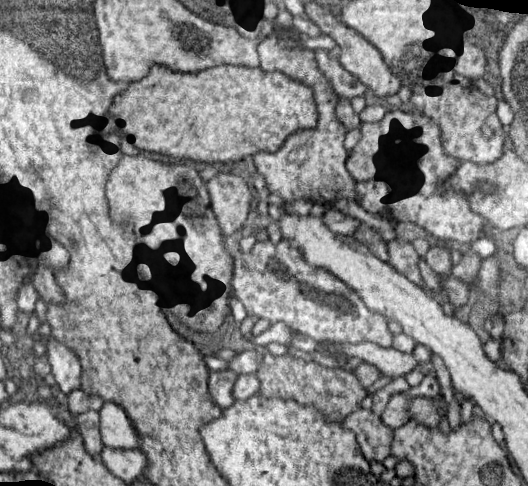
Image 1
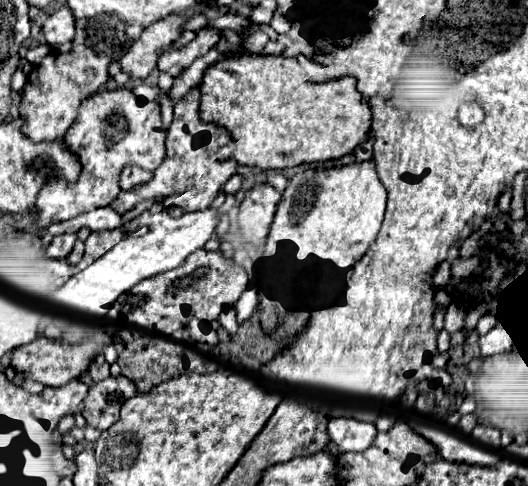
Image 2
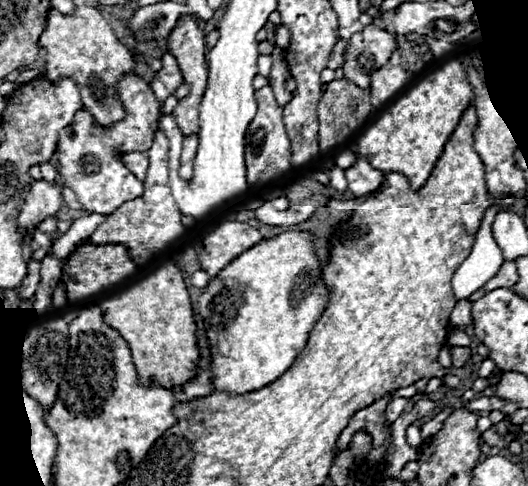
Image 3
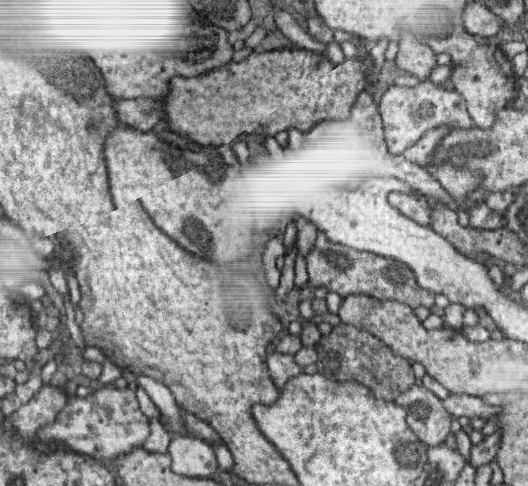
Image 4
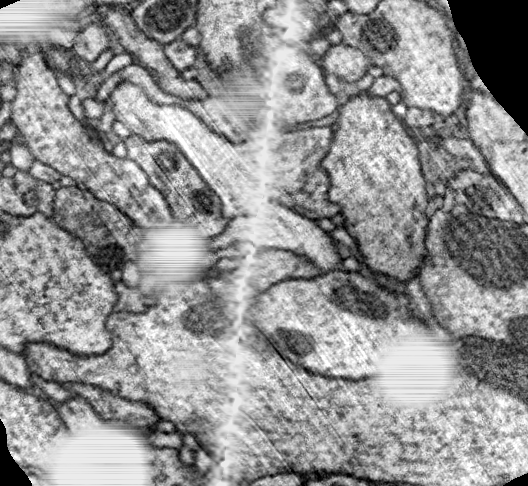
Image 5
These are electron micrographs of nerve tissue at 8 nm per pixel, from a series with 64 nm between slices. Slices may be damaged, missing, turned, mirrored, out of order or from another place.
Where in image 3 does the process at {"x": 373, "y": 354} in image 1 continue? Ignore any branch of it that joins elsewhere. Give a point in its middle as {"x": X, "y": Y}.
{"x": 279, "y": 73}

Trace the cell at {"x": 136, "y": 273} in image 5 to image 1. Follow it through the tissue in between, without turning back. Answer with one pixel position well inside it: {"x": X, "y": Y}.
{"x": 245, "y": 387}

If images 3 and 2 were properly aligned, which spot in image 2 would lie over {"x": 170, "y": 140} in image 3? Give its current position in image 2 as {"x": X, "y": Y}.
{"x": 117, "y": 215}

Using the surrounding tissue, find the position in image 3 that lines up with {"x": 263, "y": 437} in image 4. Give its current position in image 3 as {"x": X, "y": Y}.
{"x": 435, "y": 173}

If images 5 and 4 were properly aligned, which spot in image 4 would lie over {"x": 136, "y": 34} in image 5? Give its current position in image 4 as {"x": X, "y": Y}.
{"x": 523, "y": 247}

